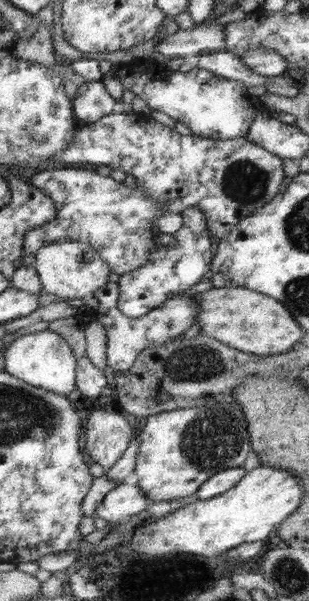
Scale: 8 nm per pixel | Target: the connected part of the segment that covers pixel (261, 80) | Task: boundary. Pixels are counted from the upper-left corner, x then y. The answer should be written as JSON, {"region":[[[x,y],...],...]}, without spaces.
{"region":[[[216,49],[198,56],[198,67],[206,68],[224,78],[244,82],[248,86],[266,86],[270,76],[254,72],[241,56],[225,49]]]}

